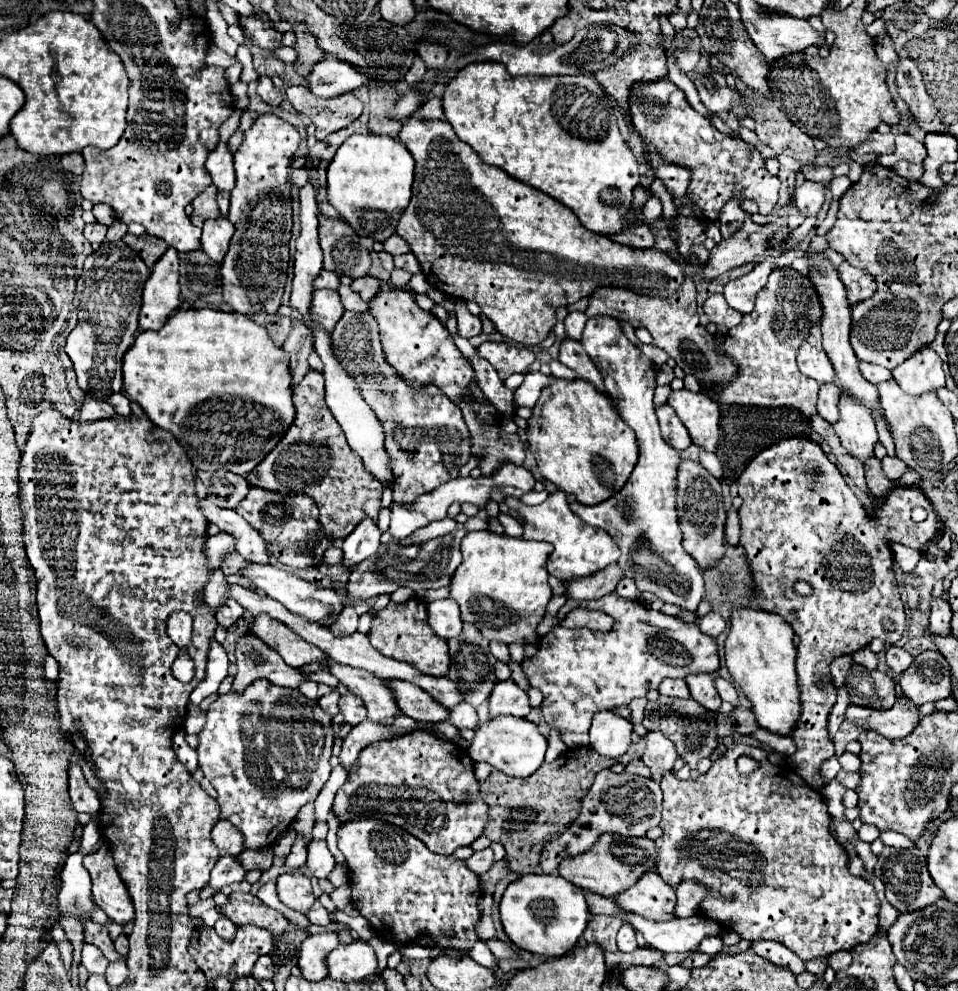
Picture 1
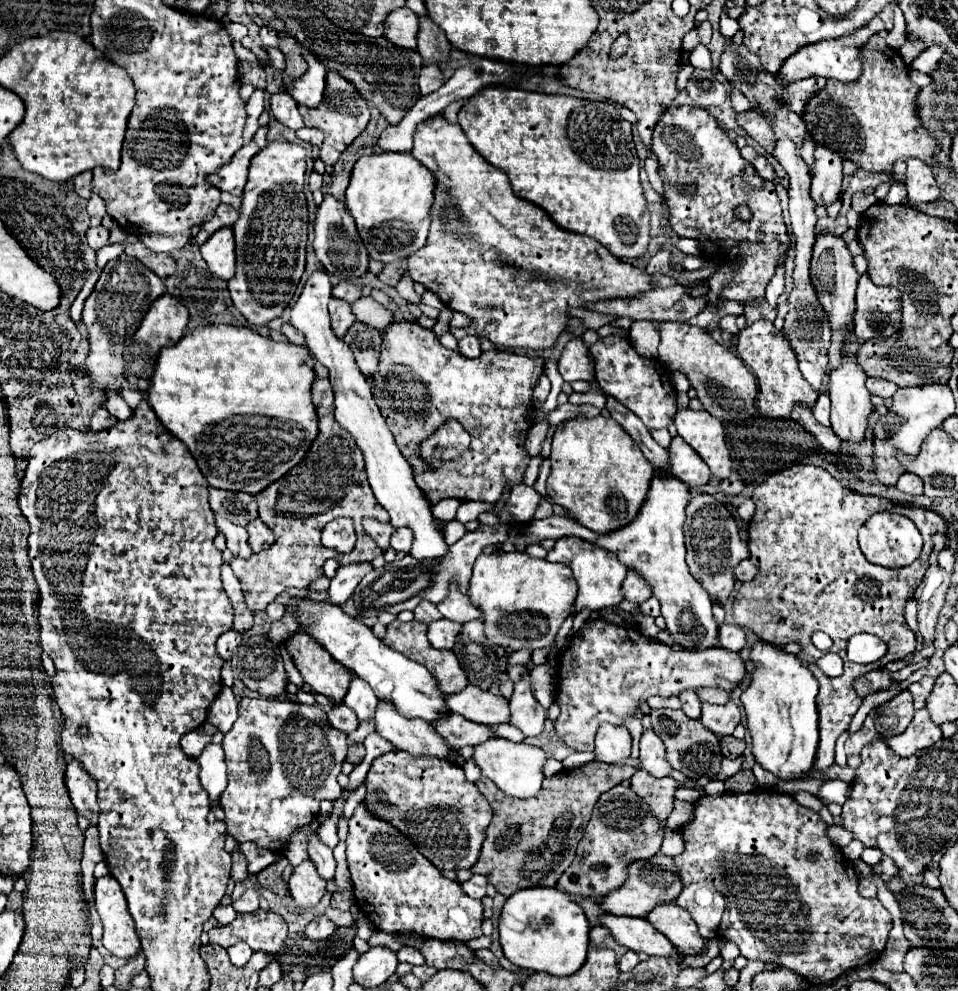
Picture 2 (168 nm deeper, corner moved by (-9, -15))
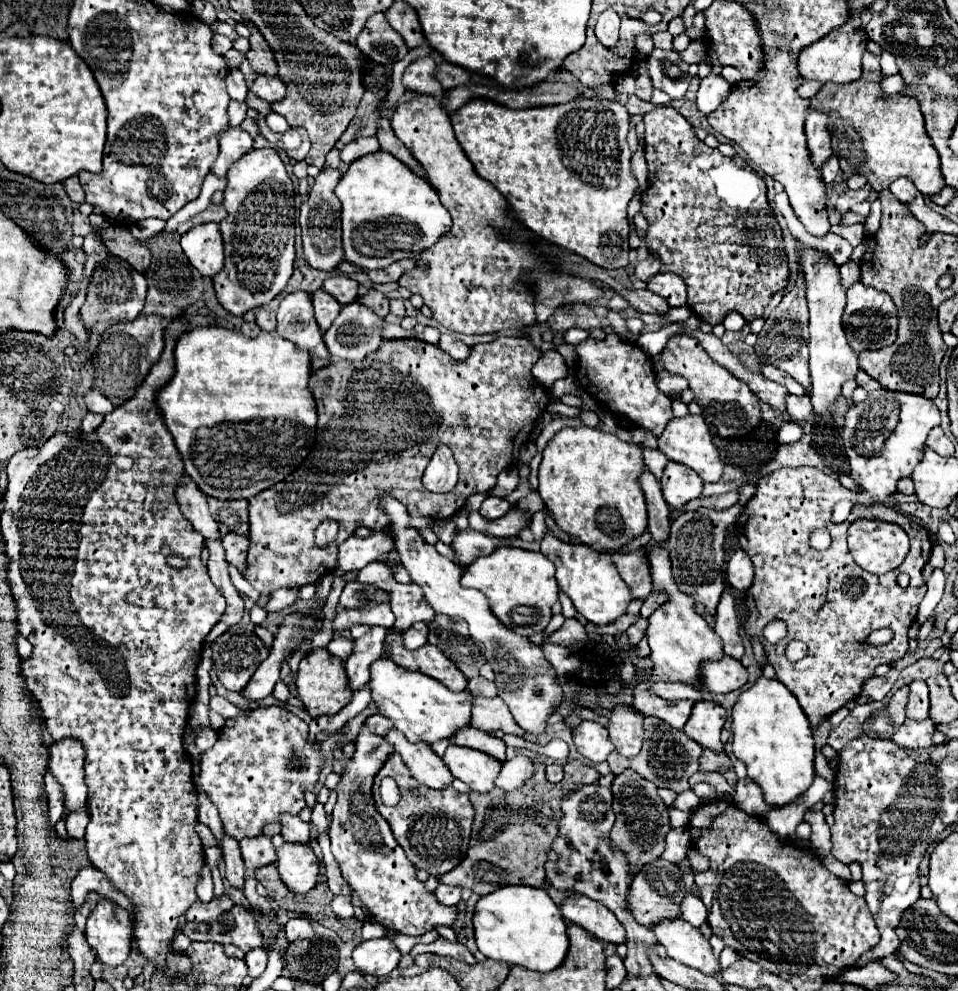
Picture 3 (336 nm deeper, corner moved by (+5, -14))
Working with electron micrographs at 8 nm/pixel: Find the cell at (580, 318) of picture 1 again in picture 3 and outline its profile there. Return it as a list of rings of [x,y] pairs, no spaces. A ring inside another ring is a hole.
[[[549,349],[533,365],[533,375],[541,385],[551,387],[553,381],[569,377],[571,369],[569,369],[569,365],[565,363],[565,359],[561,357],[561,353],[557,349]]]

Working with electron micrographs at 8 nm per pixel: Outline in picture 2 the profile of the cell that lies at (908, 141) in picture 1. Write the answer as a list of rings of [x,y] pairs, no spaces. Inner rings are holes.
[[[909,158],[905,172],[907,196],[913,202],[935,202],[939,200],[939,186],[933,178],[933,172],[921,160]]]

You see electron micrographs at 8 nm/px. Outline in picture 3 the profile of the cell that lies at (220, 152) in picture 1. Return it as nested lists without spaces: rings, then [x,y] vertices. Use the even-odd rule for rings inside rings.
[[[227,127],[227,131],[221,135],[219,145],[221,145],[221,151],[219,151],[219,157],[213,163],[211,171],[219,179],[225,179],[231,163],[235,163],[241,155],[245,155],[253,149],[253,139],[241,127]]]

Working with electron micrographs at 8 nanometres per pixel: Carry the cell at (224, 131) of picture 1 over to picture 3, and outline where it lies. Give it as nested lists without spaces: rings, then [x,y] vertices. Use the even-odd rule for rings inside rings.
[[[231,101],[227,107],[229,113],[229,125],[237,127],[241,125],[241,121],[247,117],[247,103],[239,103],[239,101]]]

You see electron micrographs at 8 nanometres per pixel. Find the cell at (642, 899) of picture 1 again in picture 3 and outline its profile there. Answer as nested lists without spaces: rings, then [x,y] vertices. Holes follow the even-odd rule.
[[[661,919],[651,927],[657,941],[667,949],[667,955],[683,965],[699,969],[705,975],[719,973],[719,963],[713,957],[709,941],[691,923],[677,919]]]

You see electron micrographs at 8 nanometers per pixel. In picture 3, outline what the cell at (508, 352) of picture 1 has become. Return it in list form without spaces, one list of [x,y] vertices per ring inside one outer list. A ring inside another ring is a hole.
[[[499,337],[491,343],[479,343],[471,347],[471,355],[465,361],[453,361],[437,345],[421,339],[383,339],[381,347],[361,361],[363,367],[343,367],[343,363],[337,361],[335,365],[315,371],[309,379],[309,389],[319,415],[317,443],[309,457],[287,479],[249,499],[251,545],[245,579],[261,595],[269,595],[279,587],[317,583],[319,577],[337,567],[335,547],[323,551],[313,543],[313,531],[323,519],[335,519],[341,525],[335,545],[347,541],[359,525],[373,531],[389,525],[389,519],[385,519],[385,513],[377,507],[375,487],[385,487],[385,491],[401,499],[411,515],[427,515],[433,519],[457,515],[469,495],[485,493],[495,487],[497,475],[517,463],[519,449],[529,439],[545,407],[543,387],[531,375],[531,367],[539,355],[533,343],[523,337]],[[441,443],[453,451],[455,463],[459,465],[459,481],[449,493],[431,493],[423,487],[421,477],[433,457],[435,445]]]

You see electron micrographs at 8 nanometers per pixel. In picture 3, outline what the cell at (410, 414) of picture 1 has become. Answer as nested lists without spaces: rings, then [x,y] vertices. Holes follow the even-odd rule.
[[[359,301],[349,303],[341,309],[339,317],[333,321],[333,325],[325,331],[325,345],[331,353],[333,359],[345,359],[345,361],[363,361],[363,357],[371,351],[375,351],[383,339],[381,335],[381,317],[375,315],[371,309],[367,309],[365,305],[361,305]]]

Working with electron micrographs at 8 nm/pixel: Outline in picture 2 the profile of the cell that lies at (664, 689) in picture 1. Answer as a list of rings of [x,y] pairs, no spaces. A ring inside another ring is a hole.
[[[685,690],[685,692],[679,694],[679,700],[681,700],[681,710],[685,712],[685,716],[689,716],[693,720],[699,720],[699,716],[701,716],[699,696],[693,690]]]

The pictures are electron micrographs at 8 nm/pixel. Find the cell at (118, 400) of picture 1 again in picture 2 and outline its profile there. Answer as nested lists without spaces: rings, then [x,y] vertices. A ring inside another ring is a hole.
[[[113,392],[107,394],[103,408],[107,408],[109,414],[113,414],[117,420],[129,420],[133,416],[133,410],[129,408],[129,404],[119,394],[113,394]]]

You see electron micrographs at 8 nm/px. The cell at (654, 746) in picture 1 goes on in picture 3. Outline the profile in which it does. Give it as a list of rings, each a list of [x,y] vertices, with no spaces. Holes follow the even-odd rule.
[[[613,707],[613,715],[607,725],[609,737],[615,749],[623,757],[637,757],[643,743],[643,719],[627,707]]]

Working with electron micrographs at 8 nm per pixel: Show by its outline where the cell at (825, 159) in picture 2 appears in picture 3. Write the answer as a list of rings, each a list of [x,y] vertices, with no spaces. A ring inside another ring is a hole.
[[[811,111],[805,121],[805,137],[807,137],[807,149],[809,159],[813,167],[823,167],[823,163],[831,157],[831,135],[827,131],[825,115]]]

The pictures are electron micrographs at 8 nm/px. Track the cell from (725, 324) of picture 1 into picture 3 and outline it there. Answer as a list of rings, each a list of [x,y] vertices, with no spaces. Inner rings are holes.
[[[659,107],[647,113],[643,123],[647,129],[645,159],[651,183],[643,193],[641,213],[649,223],[645,235],[647,247],[661,257],[661,271],[673,271],[683,277],[687,283],[687,305],[701,321],[717,325],[731,309],[741,313],[745,321],[761,317],[771,295],[781,291],[789,277],[781,229],[767,203],[763,177],[753,171],[743,157],[725,157],[719,149],[707,147],[695,135],[695,127],[673,107]]]

